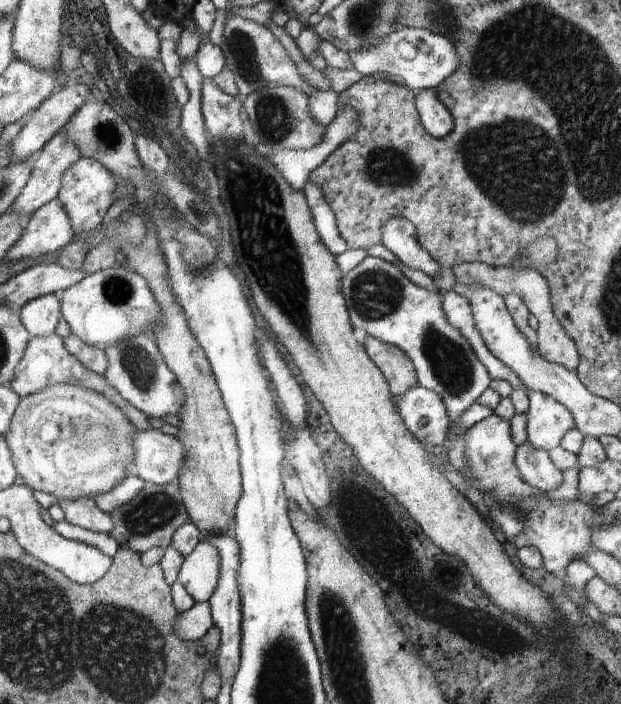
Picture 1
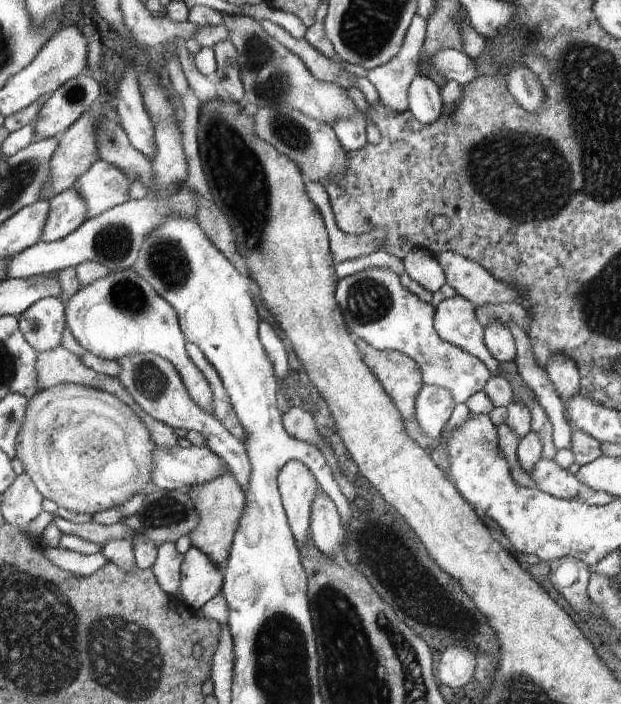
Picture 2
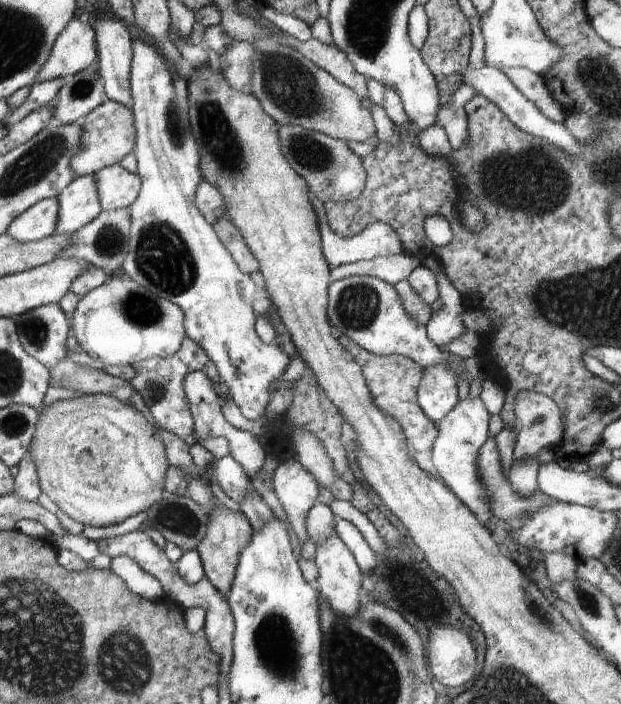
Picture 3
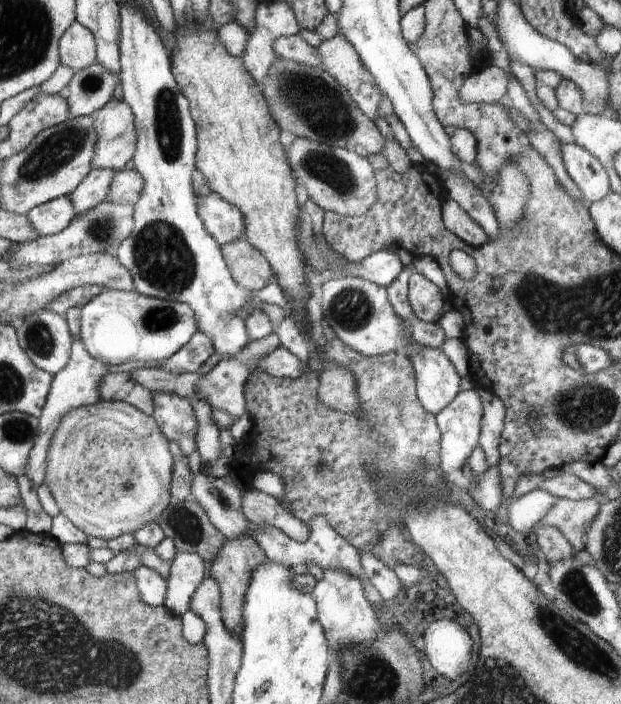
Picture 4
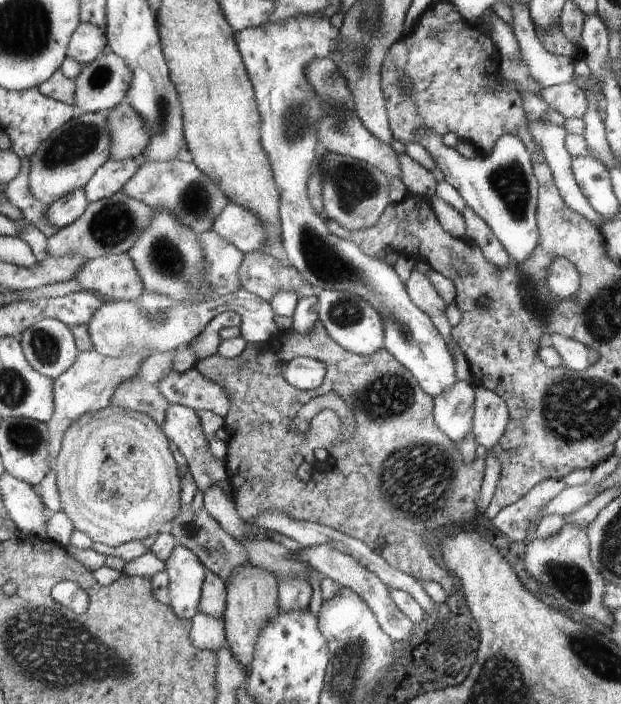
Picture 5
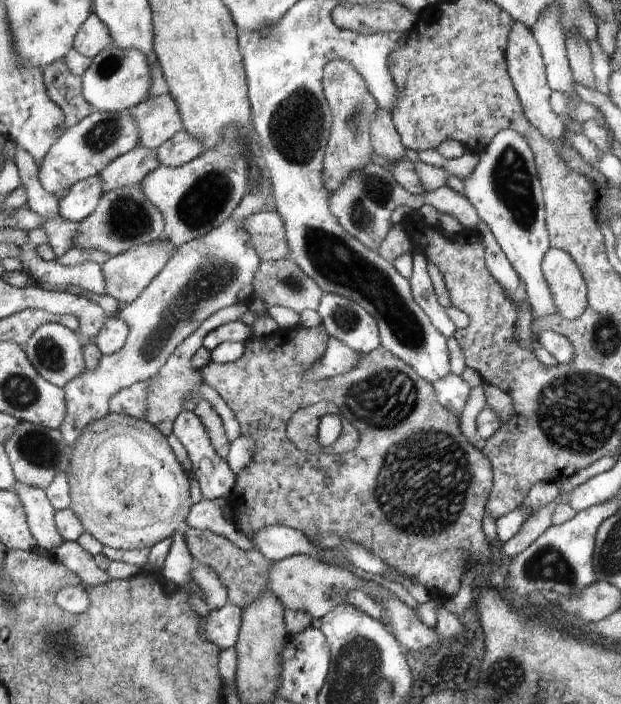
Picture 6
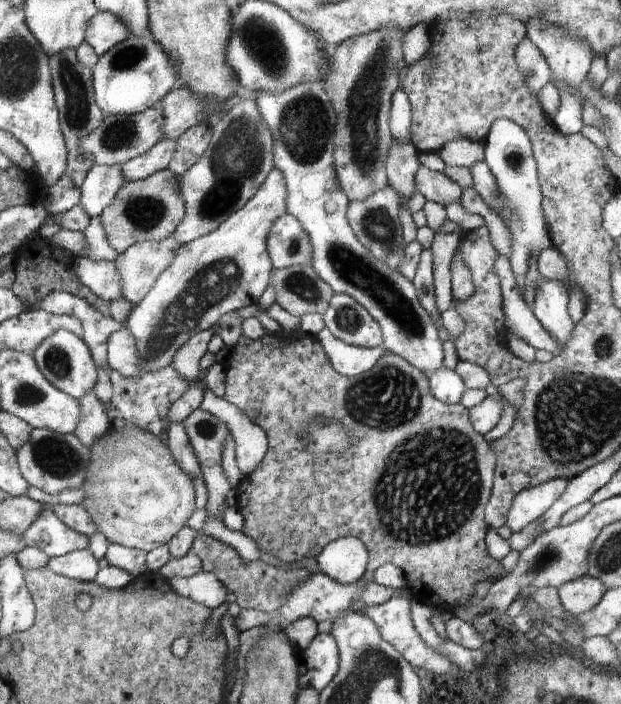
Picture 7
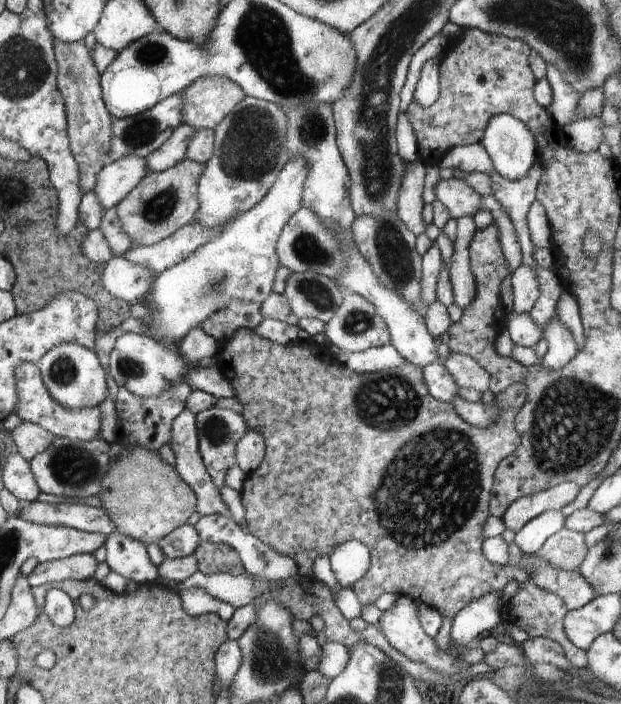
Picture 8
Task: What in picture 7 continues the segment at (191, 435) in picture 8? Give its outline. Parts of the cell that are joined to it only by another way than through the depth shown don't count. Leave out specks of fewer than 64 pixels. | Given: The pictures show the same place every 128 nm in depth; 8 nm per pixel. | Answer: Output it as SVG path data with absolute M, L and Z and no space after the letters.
M181 423L172 424L168 428L165 442L178 467L192 480L195 491L195 509L205 509L208 501L207 487Z

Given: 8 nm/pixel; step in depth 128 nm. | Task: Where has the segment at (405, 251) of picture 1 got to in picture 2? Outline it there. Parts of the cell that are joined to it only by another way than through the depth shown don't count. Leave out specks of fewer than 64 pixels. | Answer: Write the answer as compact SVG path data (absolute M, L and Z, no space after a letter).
M412 248L406 257L402 259L406 274L422 284L430 294L436 294L447 280L442 274L442 268L438 266L438 260L434 260L434 254L421 248Z

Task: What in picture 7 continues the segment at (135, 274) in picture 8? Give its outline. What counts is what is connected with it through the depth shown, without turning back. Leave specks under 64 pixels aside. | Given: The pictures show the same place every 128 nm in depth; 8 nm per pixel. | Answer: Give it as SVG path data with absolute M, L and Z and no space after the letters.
M76 255L72 258L70 268L71 276L102 301L109 302L122 297L113 262L92 261Z

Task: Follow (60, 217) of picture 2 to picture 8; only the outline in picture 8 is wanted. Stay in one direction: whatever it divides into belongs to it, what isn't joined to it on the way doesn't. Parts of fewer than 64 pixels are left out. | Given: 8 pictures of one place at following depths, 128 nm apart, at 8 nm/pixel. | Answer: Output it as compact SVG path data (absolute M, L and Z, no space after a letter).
M182 124L178 126L169 140L162 144L155 152L146 156L146 170L149 172L166 171L181 162L186 156L186 148L198 128Z

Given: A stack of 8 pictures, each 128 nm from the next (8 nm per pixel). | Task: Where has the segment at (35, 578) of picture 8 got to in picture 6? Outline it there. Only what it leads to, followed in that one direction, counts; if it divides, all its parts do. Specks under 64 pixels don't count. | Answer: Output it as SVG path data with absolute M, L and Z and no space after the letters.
M64 541L58 548L48 551L58 564L63 564L86 586L106 584L110 577L105 570L98 568L93 555L88 554L77 541Z

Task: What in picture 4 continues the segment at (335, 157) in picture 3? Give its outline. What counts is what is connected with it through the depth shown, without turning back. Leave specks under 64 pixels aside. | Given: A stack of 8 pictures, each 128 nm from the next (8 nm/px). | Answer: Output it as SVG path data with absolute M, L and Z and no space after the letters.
M296 137L286 150L288 164L296 178L304 184L308 196L325 212L357 217L366 214L376 204L376 180L367 158L346 148L332 148L326 144Z

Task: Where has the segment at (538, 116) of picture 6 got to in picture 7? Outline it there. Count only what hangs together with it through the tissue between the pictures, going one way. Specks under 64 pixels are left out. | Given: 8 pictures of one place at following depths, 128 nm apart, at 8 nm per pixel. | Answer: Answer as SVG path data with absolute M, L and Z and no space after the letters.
M525 37L515 49L515 62L523 75L529 94L539 101L540 91L551 83L552 74L538 48Z

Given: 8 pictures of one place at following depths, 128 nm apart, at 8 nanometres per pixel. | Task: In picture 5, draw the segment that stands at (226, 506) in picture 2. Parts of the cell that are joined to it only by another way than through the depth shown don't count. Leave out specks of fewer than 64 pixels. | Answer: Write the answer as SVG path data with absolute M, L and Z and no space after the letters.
M242 566L238 574L234 574L226 583L226 608L223 614L226 640L236 662L244 666L248 672L256 648L258 634L268 618L272 618L278 610L278 588L274 574L255 566Z

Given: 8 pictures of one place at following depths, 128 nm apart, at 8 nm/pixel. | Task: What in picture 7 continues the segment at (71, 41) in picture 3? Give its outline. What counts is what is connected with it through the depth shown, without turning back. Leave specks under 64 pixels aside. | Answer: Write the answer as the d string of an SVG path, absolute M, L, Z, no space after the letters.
M99 11L92 16L84 34L85 44L88 44L94 53L103 56L111 47L130 38L126 26L108 12Z

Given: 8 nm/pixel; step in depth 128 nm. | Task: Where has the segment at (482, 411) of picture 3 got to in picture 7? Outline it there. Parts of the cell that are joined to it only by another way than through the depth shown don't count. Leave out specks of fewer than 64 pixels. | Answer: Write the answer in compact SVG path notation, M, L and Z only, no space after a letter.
M446 367L428 374L431 394L442 403L454 405L460 403L467 387L462 378Z

